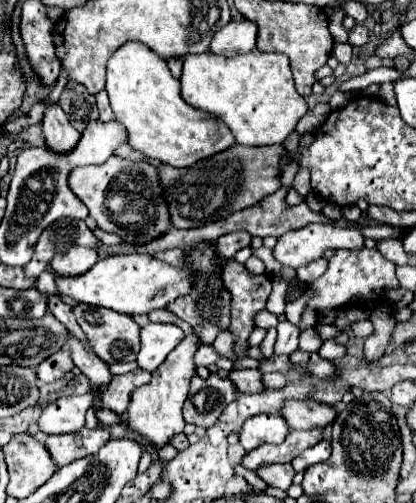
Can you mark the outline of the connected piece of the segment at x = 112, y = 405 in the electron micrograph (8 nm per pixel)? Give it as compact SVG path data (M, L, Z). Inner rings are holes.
M140 368L128 372L128 374L122 374L122 376L114 376L112 382L108 384L108 388L102 392L102 404L106 408L114 410L116 414L124 414L128 408L132 390L146 382L150 382L150 374Z

